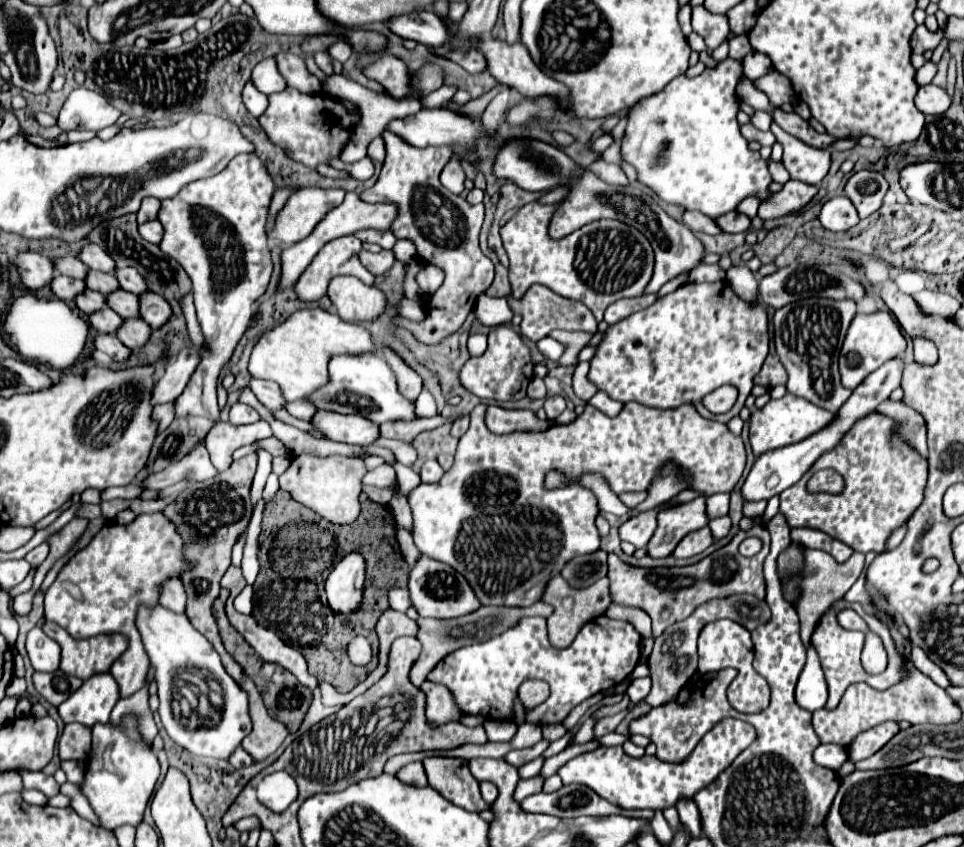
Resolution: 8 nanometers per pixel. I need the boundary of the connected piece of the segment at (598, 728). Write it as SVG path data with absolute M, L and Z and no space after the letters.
M627 709L627 711L621 711L621 713L617 713L617 715L611 715L611 717L605 717L605 719L601 719L597 725L595 725L595 735L597 737L603 737L605 733L611 733L611 731L615 731L617 729L617 725L619 725L619 721L629 713L631 709Z

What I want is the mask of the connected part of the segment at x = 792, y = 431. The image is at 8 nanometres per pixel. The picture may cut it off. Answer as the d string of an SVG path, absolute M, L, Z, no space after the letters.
M787 393L785 397L781 397L777 401L771 399L763 409L753 411L753 415L751 415L751 435L749 435L749 441L751 441L753 455L759 457L765 451L773 451L777 447L803 441L809 435L813 435L813 433L821 431L823 427L831 425L833 419L835 419L833 413L827 413L825 409L819 409L819 407L815 407L815 405L807 403L805 399L795 397L791 393Z

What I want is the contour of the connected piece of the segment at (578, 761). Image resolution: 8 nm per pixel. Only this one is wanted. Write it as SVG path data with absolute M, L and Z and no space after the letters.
M725 719L717 723L695 747L691 757L683 763L663 763L657 757L643 755L639 759L629 757L621 745L599 747L571 759L559 769L563 785L579 783L591 787L599 797L623 807L623 809L665 809L677 803L679 797L693 797L699 789L707 787L717 775L727 769L733 759L755 741L755 729L749 723L737 719Z

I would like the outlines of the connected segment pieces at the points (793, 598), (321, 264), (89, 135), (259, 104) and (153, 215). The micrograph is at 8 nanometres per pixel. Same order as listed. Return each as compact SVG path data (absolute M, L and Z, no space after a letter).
M805 549L805 571L803 571L803 577L795 579L795 589L791 583L787 583L783 587L783 593L785 593L785 599L795 605L797 609L797 615L800 621L800 637L805 646L808 648L809 641L811 639L811 633L817 625L817 621L821 619L821 615L825 613L825 609L829 609L829 605L835 601L835 599L841 599L849 589L851 585L857 581L857 577L861 575L861 569L865 565L865 555L863 553L853 553L845 563L837 563L829 553L825 551L817 551L817 549Z
M345 235L335 241L329 241L301 273L295 289L301 301L317 301L327 293L327 283L337 275L361 275L361 281L367 285L375 283L375 277L359 265L361 241L355 235Z
M68 131L63 132L56 138L56 141L59 143L74 143L80 141L87 141L96 137L96 132L94 131Z
M251 81L245 85L245 89L243 89L243 103L245 103L245 107L247 107L247 111L251 113L251 115L255 115L255 117L259 117L265 109L267 109L267 95L263 95L263 93L259 93L257 89L255 89L255 85L251 85Z
M145 197L143 199L143 205L137 211L137 223L145 223L145 221L151 221L151 219L157 219L159 207L161 207L161 201L159 199Z

